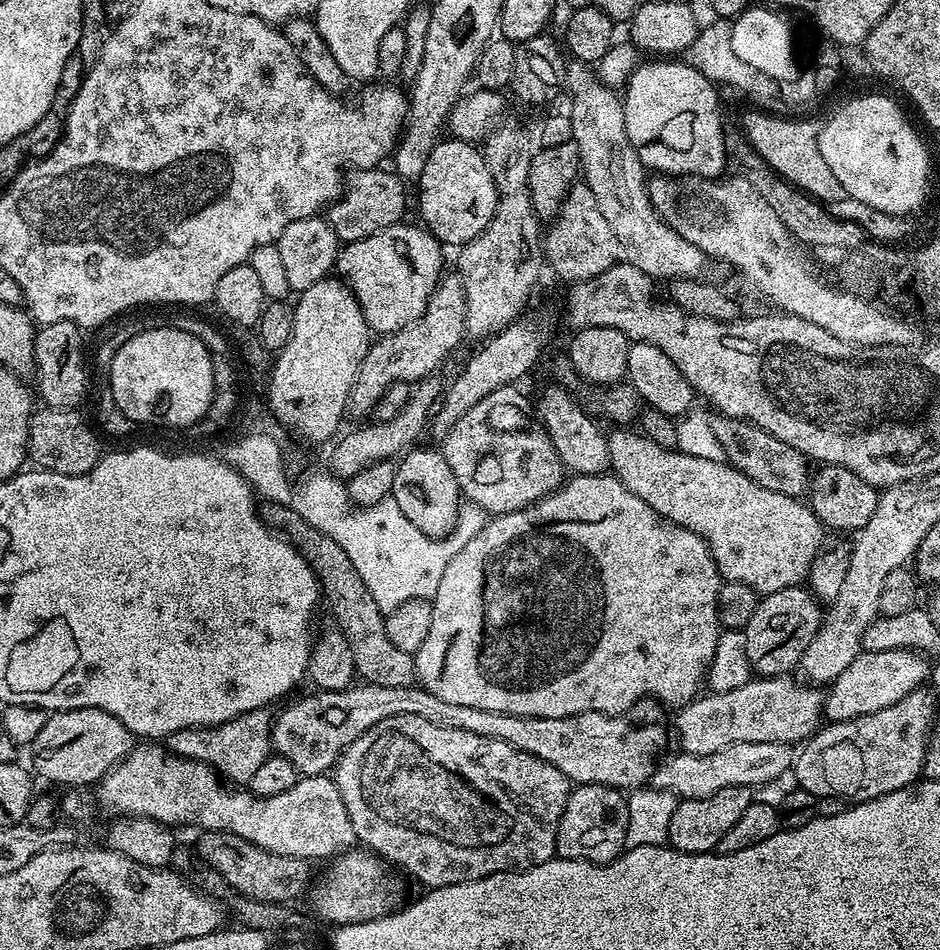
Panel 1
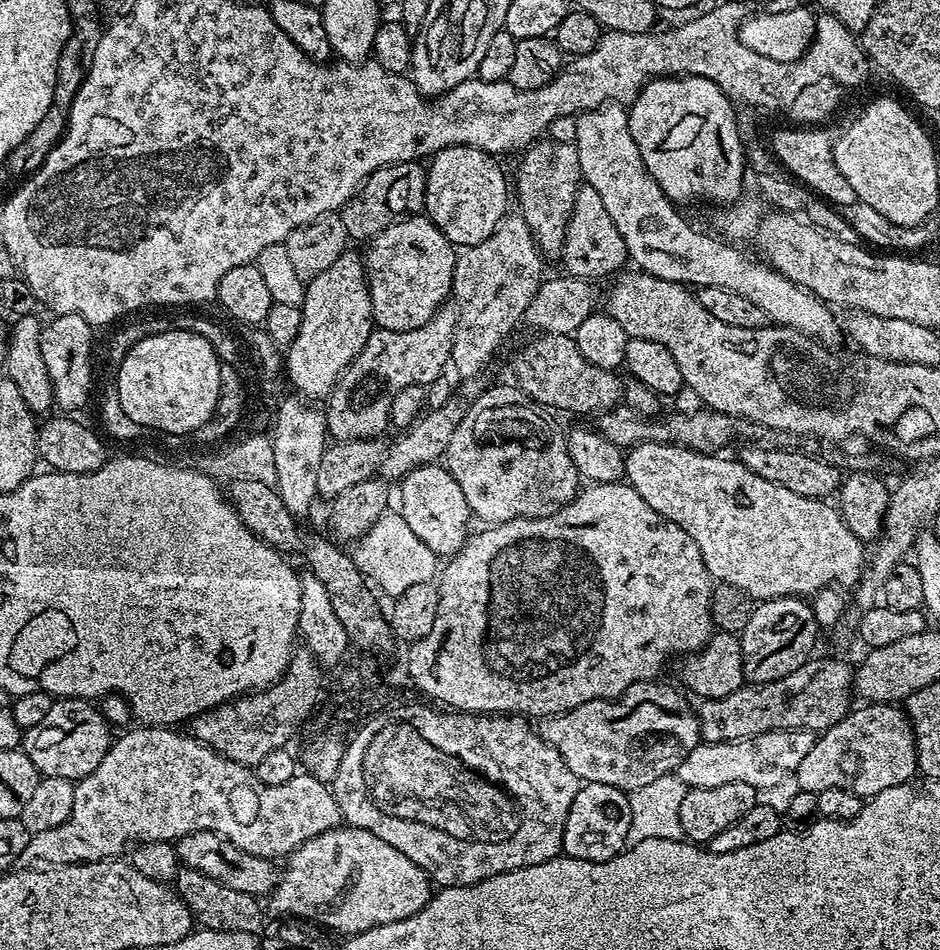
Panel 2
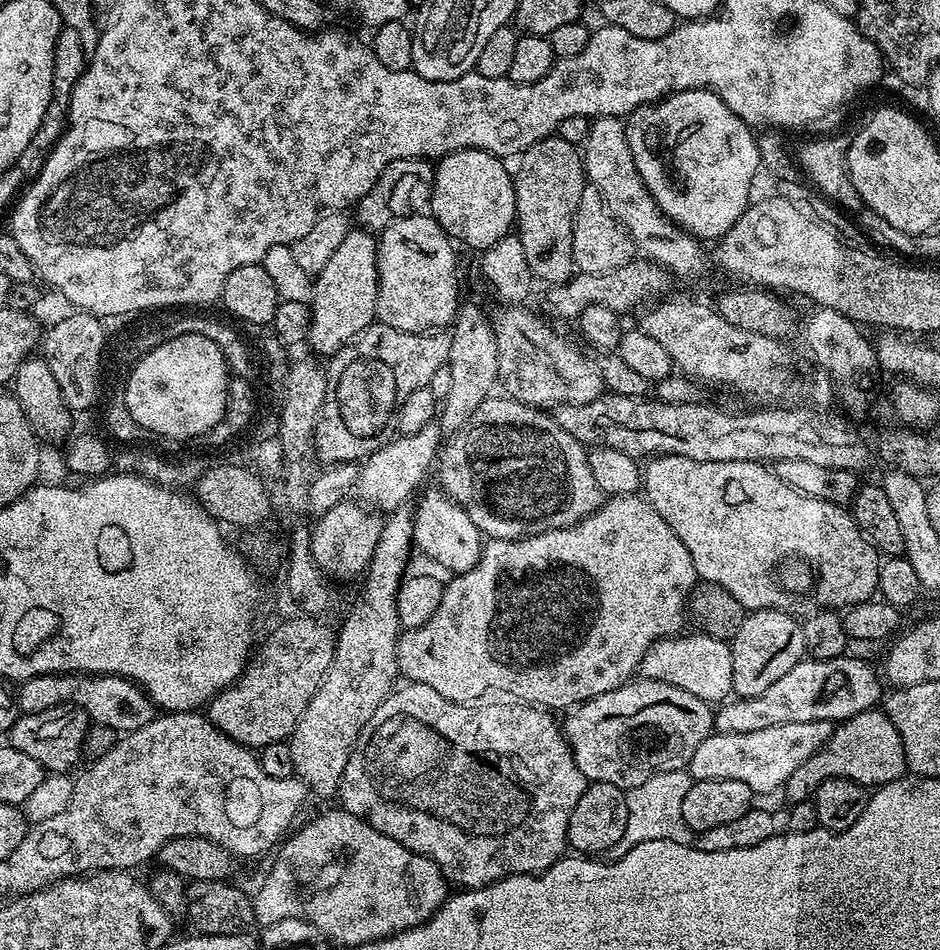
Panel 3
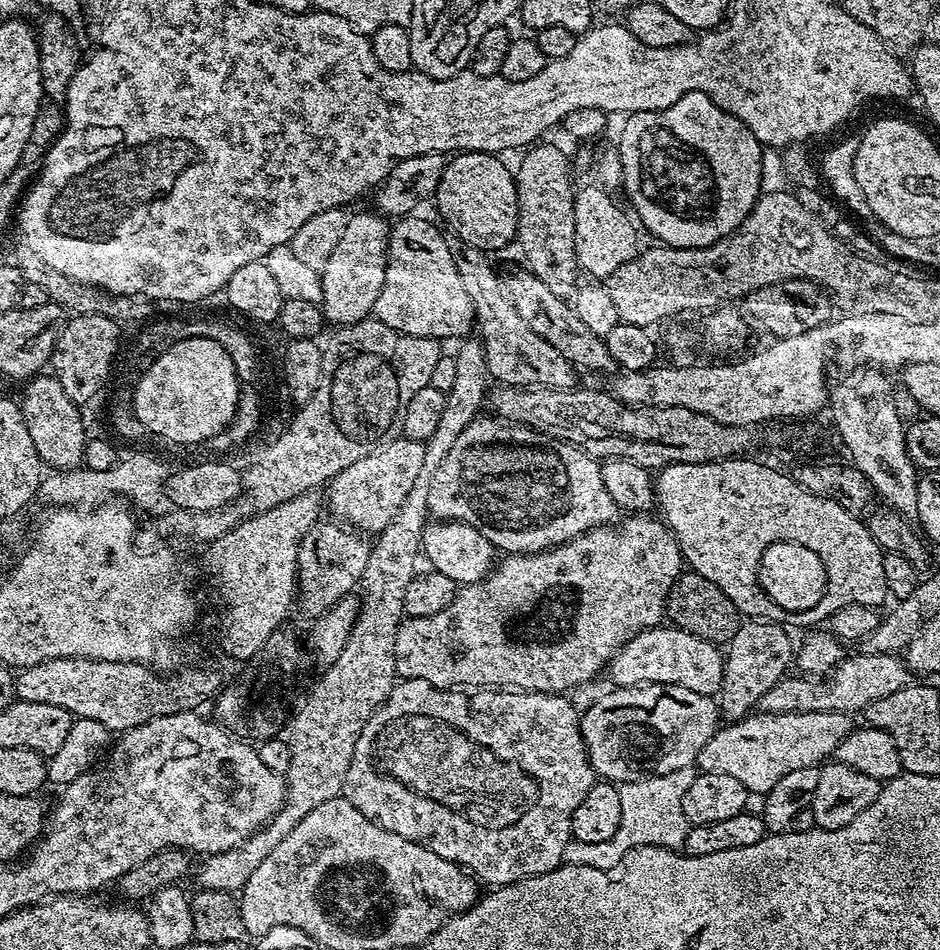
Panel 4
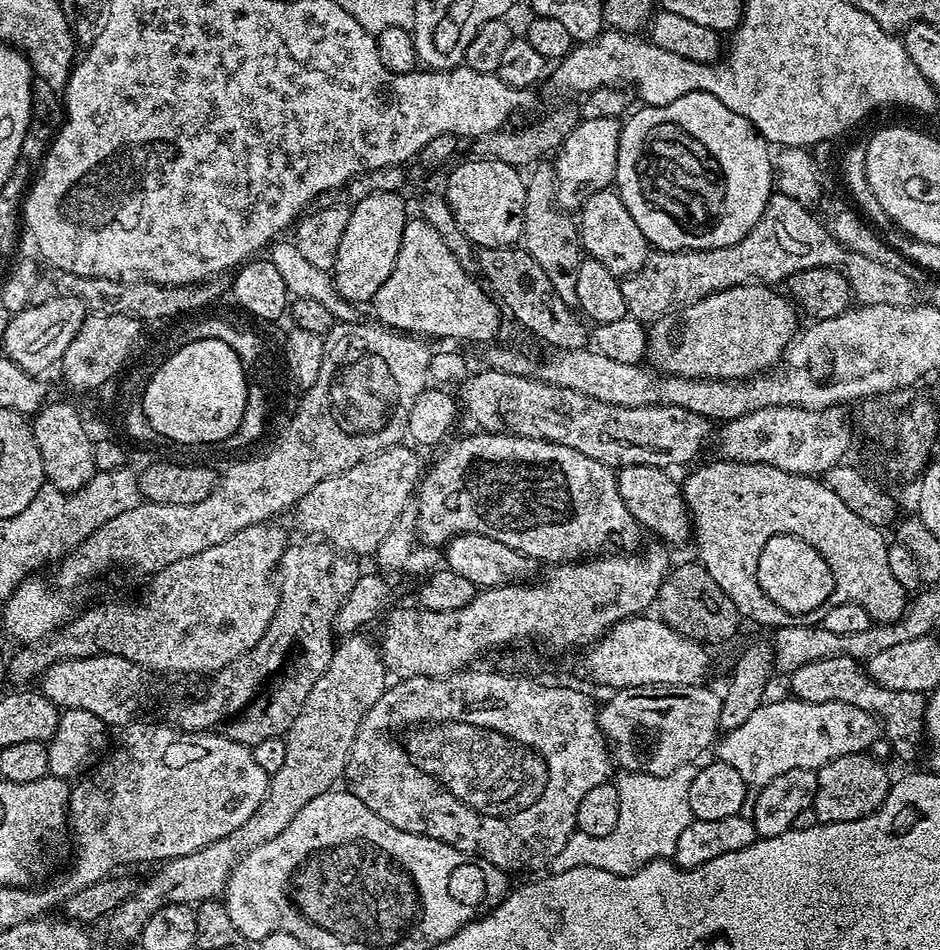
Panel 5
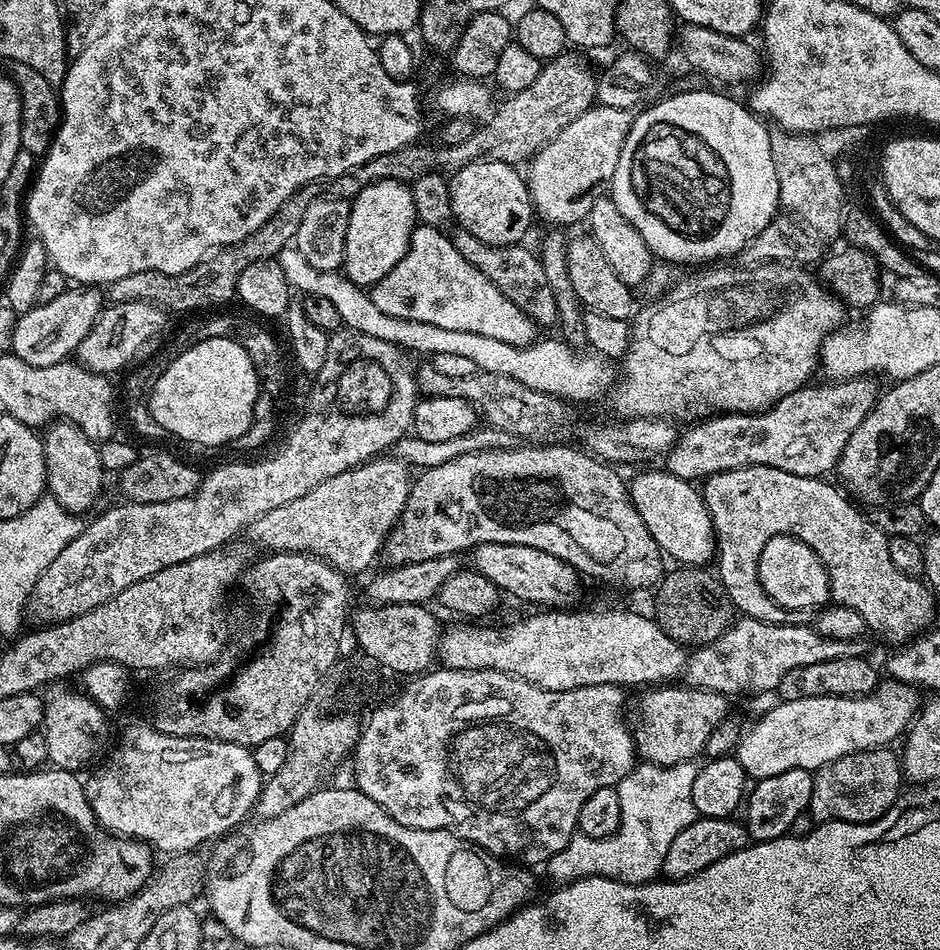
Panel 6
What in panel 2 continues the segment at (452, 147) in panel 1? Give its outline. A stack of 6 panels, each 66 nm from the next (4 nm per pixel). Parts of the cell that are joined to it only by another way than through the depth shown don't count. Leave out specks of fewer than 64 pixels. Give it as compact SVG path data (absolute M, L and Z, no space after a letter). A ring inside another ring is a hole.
M450 146L431 157L426 168L424 212L453 246L466 249L486 242L509 215L510 180L504 177L496 160L499 159L493 153L470 146Z

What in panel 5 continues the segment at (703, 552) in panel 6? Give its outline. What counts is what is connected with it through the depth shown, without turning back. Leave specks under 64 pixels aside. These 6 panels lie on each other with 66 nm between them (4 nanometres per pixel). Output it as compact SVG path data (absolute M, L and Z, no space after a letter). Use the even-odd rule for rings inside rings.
M626 466L616 472L618 494L626 502L626 510L634 514L641 529L653 532L665 545L680 544L692 536L692 517L684 501L681 485L671 480L669 473L654 466Z

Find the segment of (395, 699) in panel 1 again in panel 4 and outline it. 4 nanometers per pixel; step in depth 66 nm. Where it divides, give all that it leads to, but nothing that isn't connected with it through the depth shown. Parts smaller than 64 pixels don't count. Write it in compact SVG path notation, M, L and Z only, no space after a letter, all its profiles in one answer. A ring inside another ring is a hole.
M635 684L629 688L619 686L600 696L588 709L583 709L580 718L580 733L588 751L588 760L597 777L617 786L634 782L645 776L668 775L683 767L693 767L706 742L716 733L722 717L718 704L711 696L694 694L686 686L673 684Z

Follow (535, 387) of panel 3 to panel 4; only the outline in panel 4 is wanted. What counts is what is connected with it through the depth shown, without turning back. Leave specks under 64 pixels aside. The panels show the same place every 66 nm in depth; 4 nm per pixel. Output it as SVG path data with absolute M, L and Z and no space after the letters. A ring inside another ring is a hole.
M455 236L449 237L448 249L454 258L454 266L461 275L462 286L475 308L478 332L487 355L488 375L501 385L541 388L577 387L577 369L571 360L567 360L540 338L526 318L518 313L509 299L502 278L496 274L490 264L489 255L468 242L462 242Z

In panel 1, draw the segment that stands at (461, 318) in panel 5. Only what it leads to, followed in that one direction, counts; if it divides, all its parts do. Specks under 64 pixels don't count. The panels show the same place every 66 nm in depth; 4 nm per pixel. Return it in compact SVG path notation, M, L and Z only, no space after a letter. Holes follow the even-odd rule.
M408 223L395 224L370 238L349 240L341 247L340 256L336 259L335 271L339 279L352 289L356 301L362 306L369 329L376 334L397 332L410 326L410 322L422 318L422 314L428 308L430 298L436 292L437 284L440 283L440 277L445 271L445 249L440 241L427 228L423 226L415 228L414 225Z

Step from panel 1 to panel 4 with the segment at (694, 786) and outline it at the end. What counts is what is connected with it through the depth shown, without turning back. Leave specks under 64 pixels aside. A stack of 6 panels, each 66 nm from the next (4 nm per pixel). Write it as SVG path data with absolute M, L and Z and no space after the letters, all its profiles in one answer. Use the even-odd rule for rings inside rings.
M757 711L742 720L725 723L717 727L716 733L702 746L695 767L700 772L730 774L738 778L749 793L766 794L786 774L793 770L815 768L823 765L835 753L836 747L854 731L853 717L847 712L762 712Z

